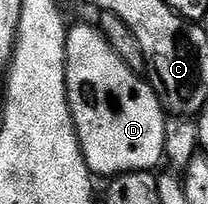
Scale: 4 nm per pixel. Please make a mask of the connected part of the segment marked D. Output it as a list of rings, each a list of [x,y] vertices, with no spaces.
[[[78,23],[66,32],[66,96],[82,156],[95,176],[113,177],[129,171],[154,171],[157,163],[163,162],[167,112],[154,88],[139,72],[128,69],[128,65],[120,61],[116,49],[108,45],[97,26]]]

